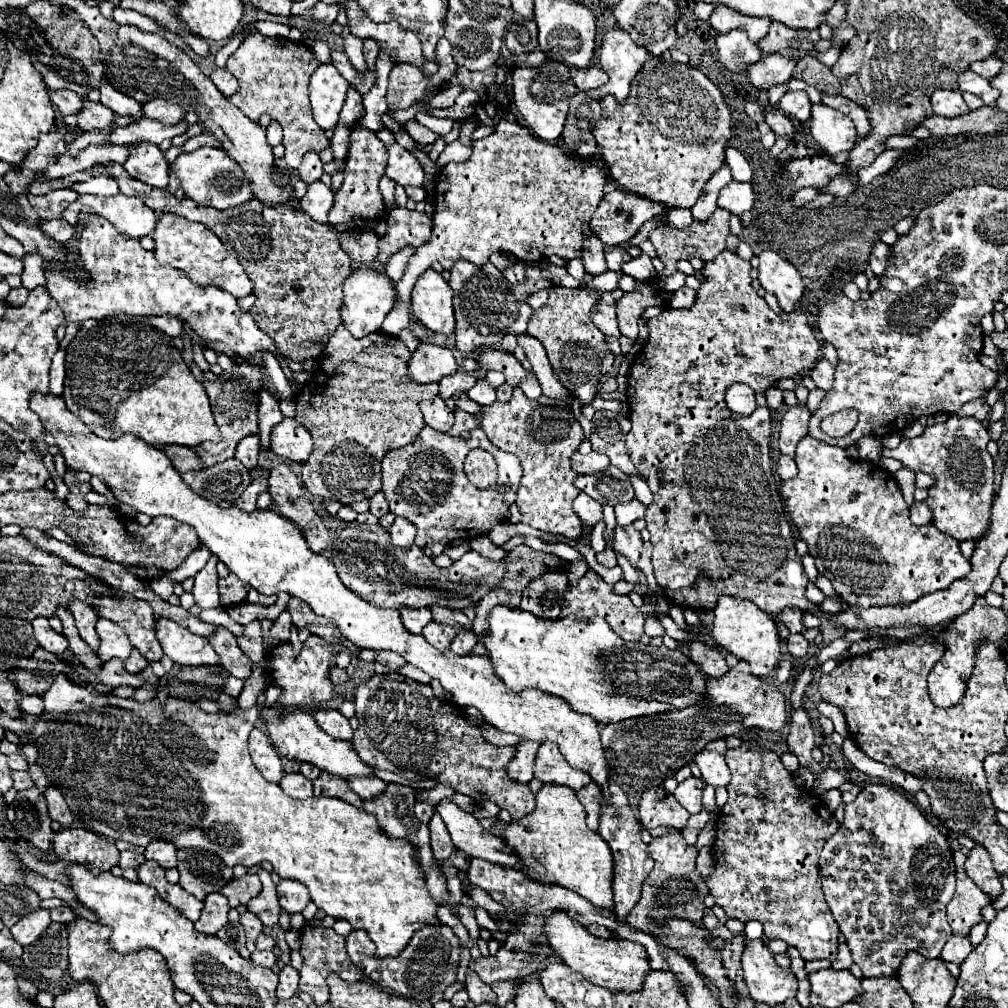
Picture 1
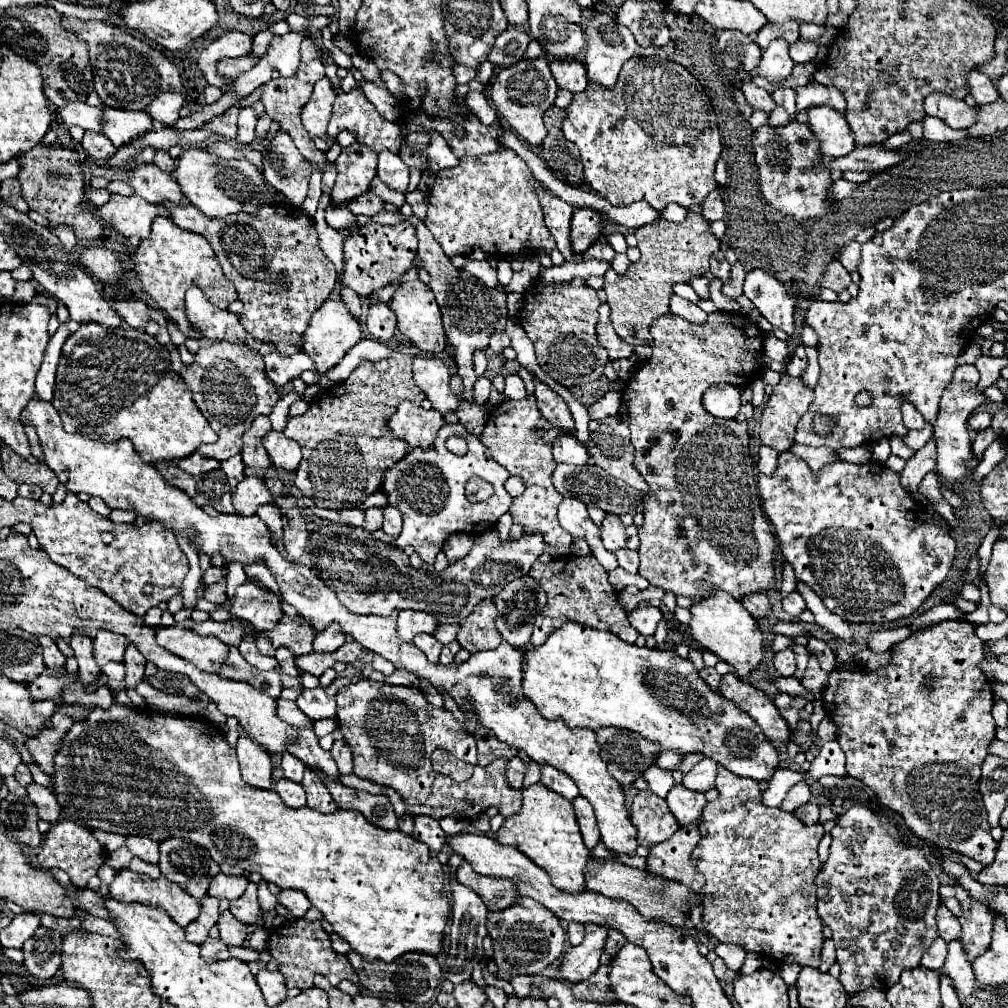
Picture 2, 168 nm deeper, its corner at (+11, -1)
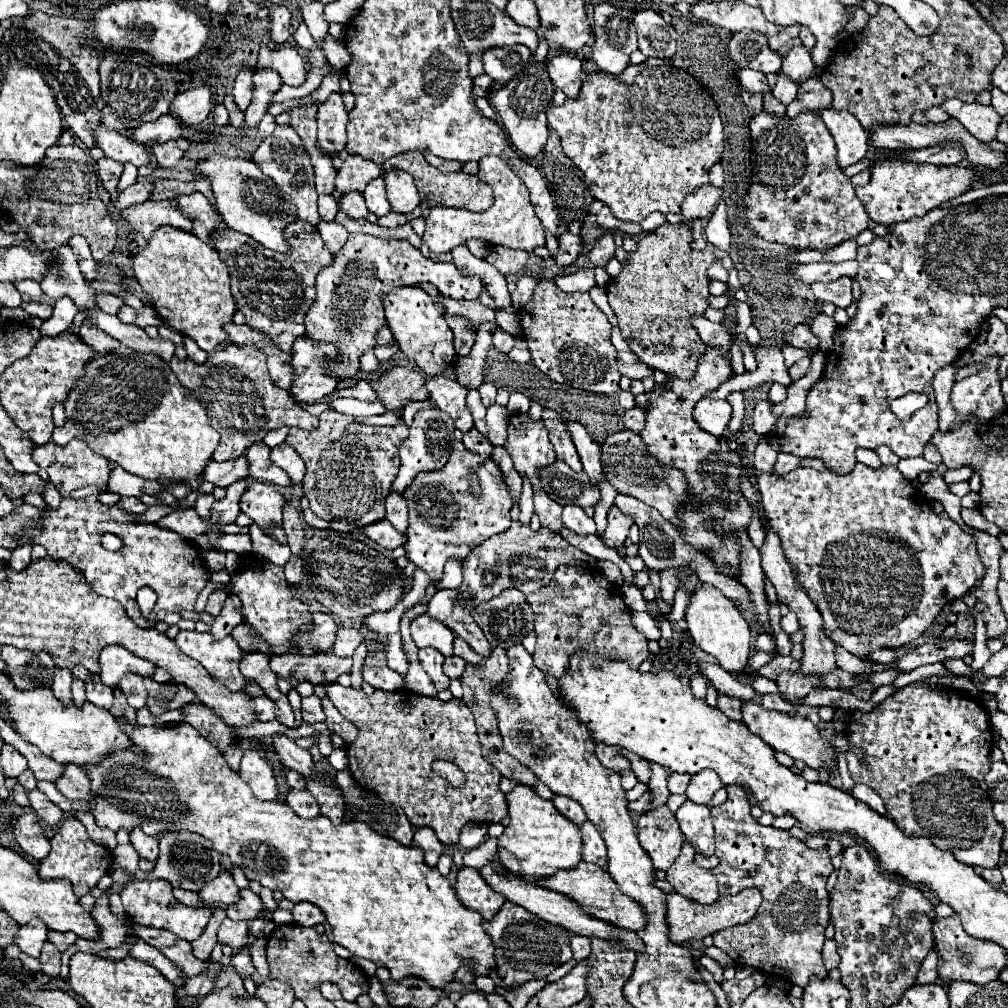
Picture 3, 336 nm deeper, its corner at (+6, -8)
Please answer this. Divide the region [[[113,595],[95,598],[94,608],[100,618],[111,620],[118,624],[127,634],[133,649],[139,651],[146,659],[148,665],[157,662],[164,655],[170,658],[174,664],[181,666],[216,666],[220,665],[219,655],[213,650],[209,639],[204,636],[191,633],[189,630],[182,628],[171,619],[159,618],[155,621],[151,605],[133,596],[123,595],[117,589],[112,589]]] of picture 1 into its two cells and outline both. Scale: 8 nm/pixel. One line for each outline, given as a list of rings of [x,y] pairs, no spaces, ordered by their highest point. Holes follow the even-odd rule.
[[[112,589],[113,595],[95,598],[94,608],[100,618],[118,624],[127,634],[133,649],[139,651],[148,665],[163,658],[164,653],[155,635],[155,617],[151,605],[133,596]]]
[[[159,618],[154,630],[164,655],[174,664],[191,667],[220,665],[219,655],[208,638],[191,633],[167,618]]]

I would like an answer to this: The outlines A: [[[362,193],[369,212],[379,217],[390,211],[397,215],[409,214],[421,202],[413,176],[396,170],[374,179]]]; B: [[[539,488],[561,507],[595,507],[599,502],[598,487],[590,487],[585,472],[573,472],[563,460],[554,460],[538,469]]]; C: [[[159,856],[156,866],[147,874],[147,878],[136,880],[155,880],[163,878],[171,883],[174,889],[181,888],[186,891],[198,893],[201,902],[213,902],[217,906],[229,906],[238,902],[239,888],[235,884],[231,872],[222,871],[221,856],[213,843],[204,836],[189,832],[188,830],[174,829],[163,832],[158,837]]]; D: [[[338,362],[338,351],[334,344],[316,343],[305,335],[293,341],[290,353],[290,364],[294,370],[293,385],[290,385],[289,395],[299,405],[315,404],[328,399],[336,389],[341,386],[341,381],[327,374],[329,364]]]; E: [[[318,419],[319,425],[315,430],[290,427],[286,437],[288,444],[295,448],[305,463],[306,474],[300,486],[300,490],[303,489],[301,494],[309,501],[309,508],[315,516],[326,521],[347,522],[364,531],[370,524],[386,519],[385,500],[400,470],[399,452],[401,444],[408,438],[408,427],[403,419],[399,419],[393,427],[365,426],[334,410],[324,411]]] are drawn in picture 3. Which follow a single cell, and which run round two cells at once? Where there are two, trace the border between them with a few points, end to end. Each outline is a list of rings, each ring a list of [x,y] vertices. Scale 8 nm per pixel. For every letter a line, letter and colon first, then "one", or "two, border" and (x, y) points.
A: two, border (382, 176), (385, 184), (385, 199), (390, 210)
B: one
C: two, border (220, 871), (213, 879), (207, 881), (198, 892)
D: one
E: one

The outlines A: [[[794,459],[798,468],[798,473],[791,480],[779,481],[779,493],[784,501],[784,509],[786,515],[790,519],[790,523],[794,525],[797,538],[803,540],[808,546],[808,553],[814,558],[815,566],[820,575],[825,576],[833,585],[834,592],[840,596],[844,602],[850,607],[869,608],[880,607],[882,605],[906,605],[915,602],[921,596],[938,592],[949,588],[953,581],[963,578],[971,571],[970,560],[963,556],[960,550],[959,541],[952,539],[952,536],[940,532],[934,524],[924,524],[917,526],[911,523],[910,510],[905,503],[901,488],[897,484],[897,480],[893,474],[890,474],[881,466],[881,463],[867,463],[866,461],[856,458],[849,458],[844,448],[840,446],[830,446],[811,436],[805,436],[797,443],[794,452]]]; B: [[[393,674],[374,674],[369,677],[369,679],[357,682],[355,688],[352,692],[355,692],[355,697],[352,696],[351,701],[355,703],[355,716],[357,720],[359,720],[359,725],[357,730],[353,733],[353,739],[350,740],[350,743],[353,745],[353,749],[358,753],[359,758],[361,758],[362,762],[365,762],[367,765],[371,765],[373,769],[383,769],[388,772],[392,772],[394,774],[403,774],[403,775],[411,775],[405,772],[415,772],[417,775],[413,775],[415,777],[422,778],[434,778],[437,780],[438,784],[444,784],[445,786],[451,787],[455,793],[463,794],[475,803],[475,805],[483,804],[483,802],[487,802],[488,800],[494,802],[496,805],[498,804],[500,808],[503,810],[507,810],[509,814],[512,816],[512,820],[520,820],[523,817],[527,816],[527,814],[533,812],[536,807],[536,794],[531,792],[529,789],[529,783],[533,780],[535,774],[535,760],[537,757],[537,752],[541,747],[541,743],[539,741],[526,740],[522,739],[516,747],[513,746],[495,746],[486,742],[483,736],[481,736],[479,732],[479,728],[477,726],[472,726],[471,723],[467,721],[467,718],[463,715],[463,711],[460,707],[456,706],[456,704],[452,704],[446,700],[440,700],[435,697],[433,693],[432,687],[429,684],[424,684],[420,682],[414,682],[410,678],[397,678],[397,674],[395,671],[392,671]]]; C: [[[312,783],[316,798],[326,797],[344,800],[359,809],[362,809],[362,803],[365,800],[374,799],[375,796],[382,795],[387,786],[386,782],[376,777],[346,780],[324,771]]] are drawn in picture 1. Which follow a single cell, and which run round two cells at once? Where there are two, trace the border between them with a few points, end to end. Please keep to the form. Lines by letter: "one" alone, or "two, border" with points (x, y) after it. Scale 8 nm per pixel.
A: one
B: two, border (516, 747), (513, 757), (508, 762), (507, 773), (513, 779), (527, 783)
C: two, border (347, 780), (349, 788), (364, 800)

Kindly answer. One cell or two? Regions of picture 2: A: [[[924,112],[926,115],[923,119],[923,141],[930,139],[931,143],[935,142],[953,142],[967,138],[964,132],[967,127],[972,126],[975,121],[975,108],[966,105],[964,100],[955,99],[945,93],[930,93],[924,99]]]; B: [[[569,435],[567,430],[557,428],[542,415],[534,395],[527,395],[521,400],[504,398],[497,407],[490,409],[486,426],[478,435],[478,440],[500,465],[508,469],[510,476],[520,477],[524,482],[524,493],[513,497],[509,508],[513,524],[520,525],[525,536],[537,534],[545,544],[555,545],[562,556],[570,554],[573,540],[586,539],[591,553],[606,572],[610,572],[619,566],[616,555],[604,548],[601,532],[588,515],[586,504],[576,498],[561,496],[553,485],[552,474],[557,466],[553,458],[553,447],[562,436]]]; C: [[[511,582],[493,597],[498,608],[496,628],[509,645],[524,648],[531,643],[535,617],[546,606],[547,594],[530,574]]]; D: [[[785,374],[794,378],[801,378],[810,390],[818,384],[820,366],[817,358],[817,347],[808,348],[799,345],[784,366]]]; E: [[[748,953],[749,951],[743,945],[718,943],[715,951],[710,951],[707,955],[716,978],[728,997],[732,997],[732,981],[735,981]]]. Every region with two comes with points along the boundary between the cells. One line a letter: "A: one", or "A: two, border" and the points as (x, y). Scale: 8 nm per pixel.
A: two, border (926, 115), (940, 118), (954, 129), (961, 129), (963, 131)
B: two, border (564, 497), (557, 508), (557, 520), (573, 539)
C: one
D: two, border (805, 347), (807, 367), (801, 377)
E: two, border (714, 952), (731, 970), (737, 973)

